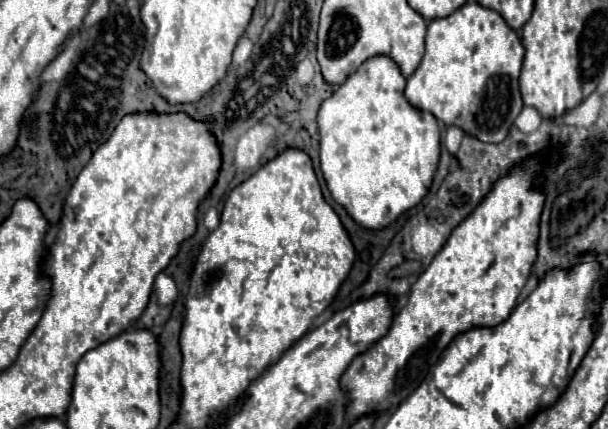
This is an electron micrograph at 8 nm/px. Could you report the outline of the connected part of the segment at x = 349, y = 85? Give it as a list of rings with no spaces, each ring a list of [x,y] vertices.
[[[371,57],[365,61],[329,99],[323,101],[319,123],[321,171],[331,197],[363,229],[379,231],[399,219],[401,213],[415,207],[429,191],[439,163],[439,127],[431,113],[423,113],[403,97],[405,77],[389,57]]]

